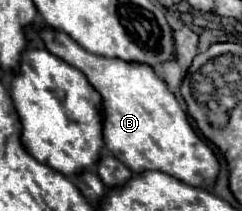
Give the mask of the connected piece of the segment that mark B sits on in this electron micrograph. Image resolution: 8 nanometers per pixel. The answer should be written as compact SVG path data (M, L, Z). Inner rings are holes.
M44 30L42 40L52 54L84 72L90 84L100 92L106 120L104 142L112 156L136 174L160 170L182 180L184 184L206 188L208 192L214 188L220 172L220 162L214 150L194 132L182 106L168 86L156 76L152 66L90 54L70 36L56 30Z

